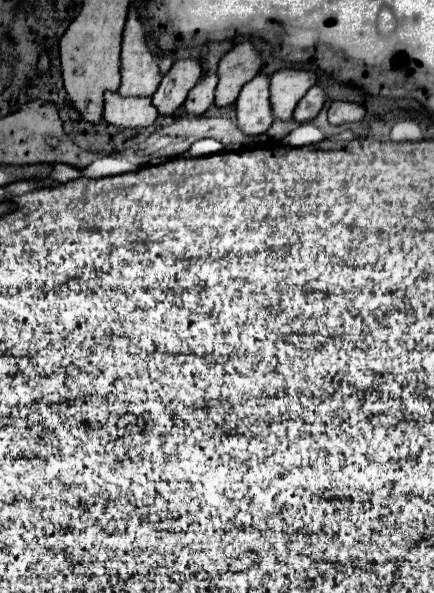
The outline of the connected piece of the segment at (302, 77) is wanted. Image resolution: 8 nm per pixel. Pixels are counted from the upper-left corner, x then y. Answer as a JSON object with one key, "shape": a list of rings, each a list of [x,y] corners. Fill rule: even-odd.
{"shape":[[[284,68],[270,76],[270,106],[280,120],[290,120],[296,104],[316,84],[316,74],[310,70]]]}

